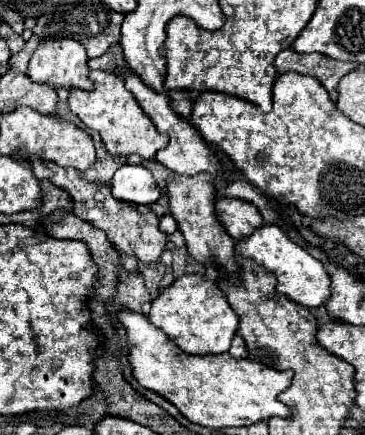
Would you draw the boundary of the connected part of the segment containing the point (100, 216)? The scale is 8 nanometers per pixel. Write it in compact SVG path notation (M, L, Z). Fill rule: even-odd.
M44 162L44 166L50 170L50 182L54 186L64 188L72 196L74 214L90 222L92 226L104 230L108 240L114 244L114 248L126 254L134 254L144 264L160 260L160 254L166 248L168 236L160 232L158 216L150 210L150 206L134 206L132 202L118 202L112 196L110 186L102 186L102 182L86 182L86 178L82 178L82 172L78 170L54 166L54 162Z

